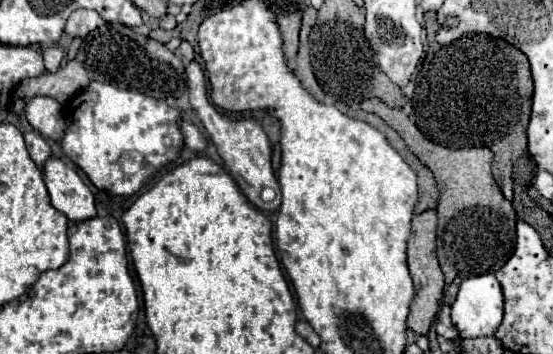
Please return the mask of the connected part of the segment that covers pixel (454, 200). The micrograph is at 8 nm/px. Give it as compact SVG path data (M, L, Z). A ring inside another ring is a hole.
M377 98L363 100L361 108L381 116L407 144L407 148L433 172L439 186L439 228L437 228L437 258L449 286L457 276L471 278L487 272L497 272L515 252L515 222L517 214L507 202L491 176L493 152L489 148L445 148L429 142L417 126L399 108L389 108Z

